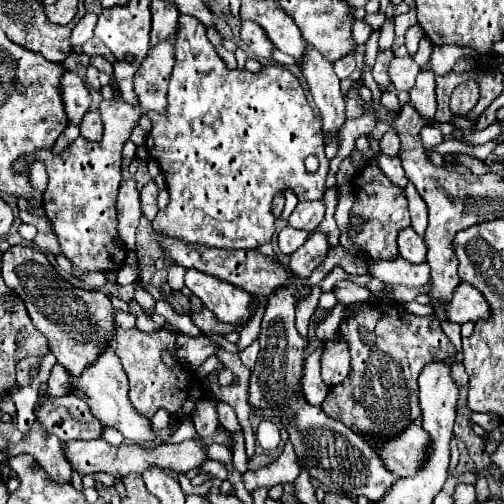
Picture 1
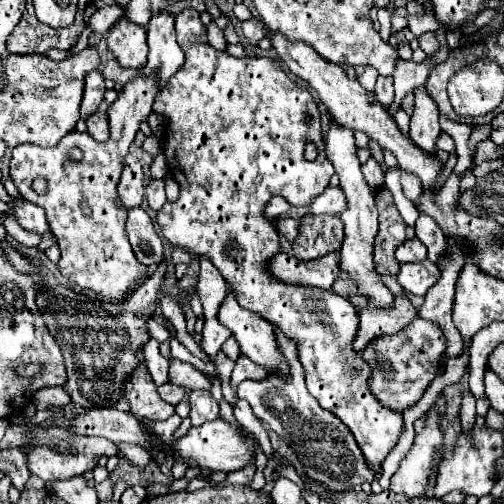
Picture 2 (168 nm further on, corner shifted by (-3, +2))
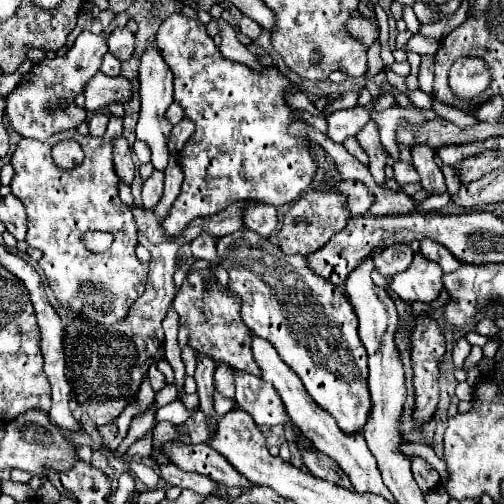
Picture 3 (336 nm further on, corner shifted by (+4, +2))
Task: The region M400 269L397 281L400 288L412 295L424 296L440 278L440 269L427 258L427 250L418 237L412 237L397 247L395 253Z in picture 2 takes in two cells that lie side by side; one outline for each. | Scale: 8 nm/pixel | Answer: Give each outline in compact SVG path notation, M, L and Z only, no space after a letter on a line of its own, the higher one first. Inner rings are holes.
M416 236L401 243L396 249L395 257L396 260L399 261L399 264L420 262L424 259L428 259L427 250L423 242L420 242L420 239Z
M429 259L420 262L407 262L400 266L397 281L400 288L407 292L406 294L424 296L440 278L440 269Z

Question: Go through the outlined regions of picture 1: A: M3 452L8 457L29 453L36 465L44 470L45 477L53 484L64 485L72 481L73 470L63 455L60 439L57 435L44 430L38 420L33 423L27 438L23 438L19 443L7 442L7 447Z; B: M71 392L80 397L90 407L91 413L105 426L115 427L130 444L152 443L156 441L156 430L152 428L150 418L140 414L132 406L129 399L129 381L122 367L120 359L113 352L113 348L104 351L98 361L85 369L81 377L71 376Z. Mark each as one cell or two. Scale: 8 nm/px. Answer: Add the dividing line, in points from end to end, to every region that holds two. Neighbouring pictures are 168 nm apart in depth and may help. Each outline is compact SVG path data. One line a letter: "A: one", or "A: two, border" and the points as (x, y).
A: one
B: one

